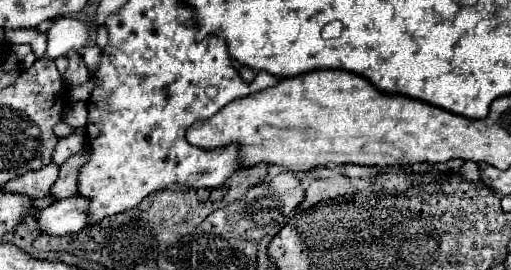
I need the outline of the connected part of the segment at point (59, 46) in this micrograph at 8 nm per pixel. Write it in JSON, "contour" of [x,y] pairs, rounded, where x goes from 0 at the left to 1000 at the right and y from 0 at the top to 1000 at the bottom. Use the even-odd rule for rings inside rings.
{"contour":[[[112,67],[92,111],[92,207],[100,222],[131,207],[139,185],[155,193],[170,170],[178,89],[143,67]]]}

